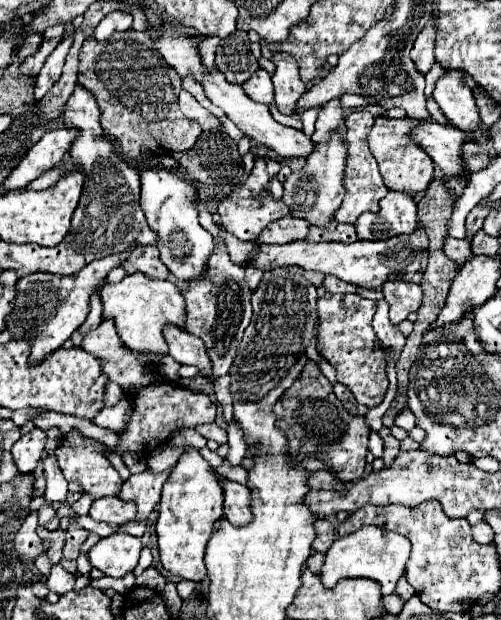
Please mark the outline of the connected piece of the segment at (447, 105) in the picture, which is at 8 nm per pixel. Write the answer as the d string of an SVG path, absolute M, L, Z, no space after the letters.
M448 70L446 76L436 82L434 100L450 124L474 136L484 134L472 90L464 84L460 70Z

